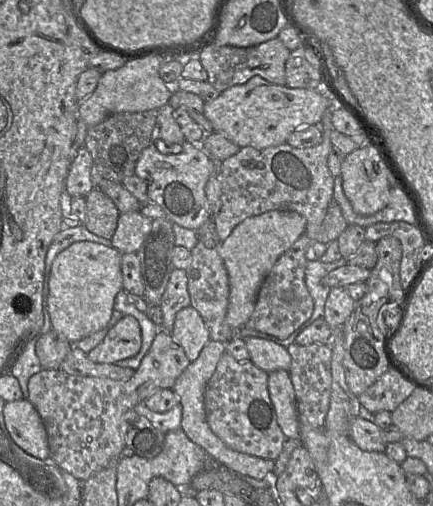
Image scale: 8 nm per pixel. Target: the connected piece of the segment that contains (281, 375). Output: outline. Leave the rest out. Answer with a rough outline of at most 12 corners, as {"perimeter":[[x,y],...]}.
{"perimeter":[[288,371],[268,373],[268,390],[286,438],[300,438]]}

